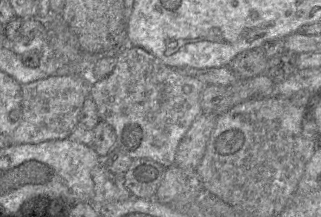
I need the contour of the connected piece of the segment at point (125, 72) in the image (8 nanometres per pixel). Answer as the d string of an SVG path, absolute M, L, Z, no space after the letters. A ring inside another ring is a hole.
M126 44L121 50L117 52L117 63L112 73L103 79L92 80L90 97L96 104L100 121L107 122L113 128L116 135L118 149L126 153L132 160L146 158L161 164L165 168L168 168L174 165L175 156L181 139L184 137L194 120L202 113L201 95L205 87L206 84L202 81L189 75L179 73L178 70L167 66L143 48Z

